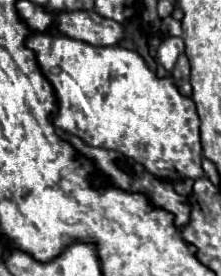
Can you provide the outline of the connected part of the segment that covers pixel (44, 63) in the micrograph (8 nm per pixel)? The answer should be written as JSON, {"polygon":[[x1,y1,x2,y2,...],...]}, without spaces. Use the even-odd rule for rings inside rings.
{"polygon":[[33,33,27,37,27,47,35,53,37,63,45,79,53,85,57,99,57,113,51,115,51,121,57,129,69,131,85,139,91,147,105,147,113,151,121,151,125,157,133,157,145,165,145,169,153,175,161,175,175,183,179,179,197,179,205,177,201,169,201,139,199,139,199,117,195,111,195,103,183,95,179,95,173,77,159,79,143,61,143,57,135,51,123,47,93,47,85,41]]}

